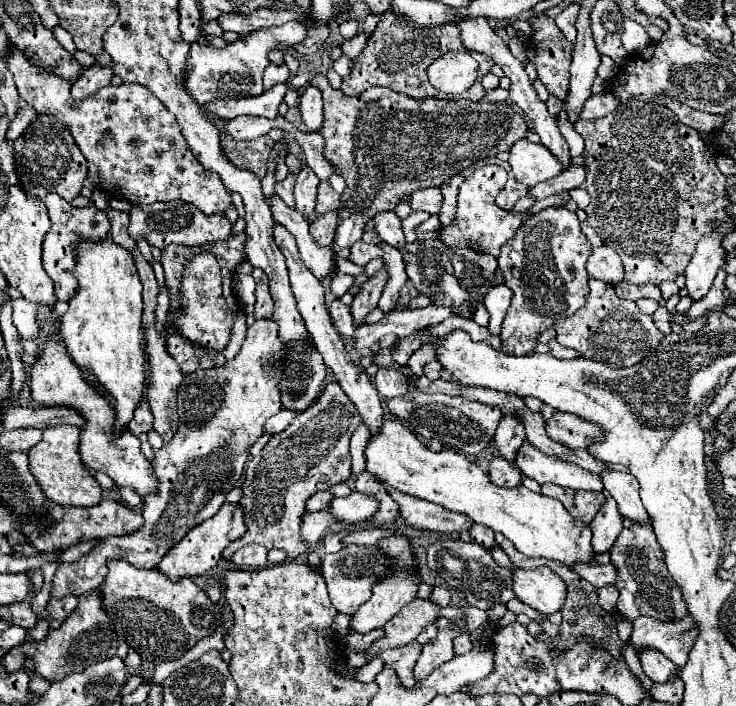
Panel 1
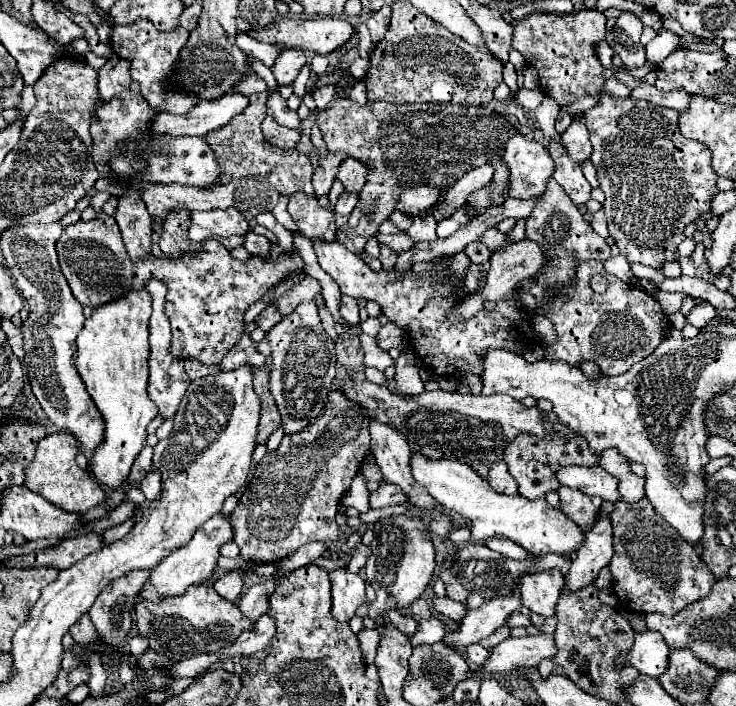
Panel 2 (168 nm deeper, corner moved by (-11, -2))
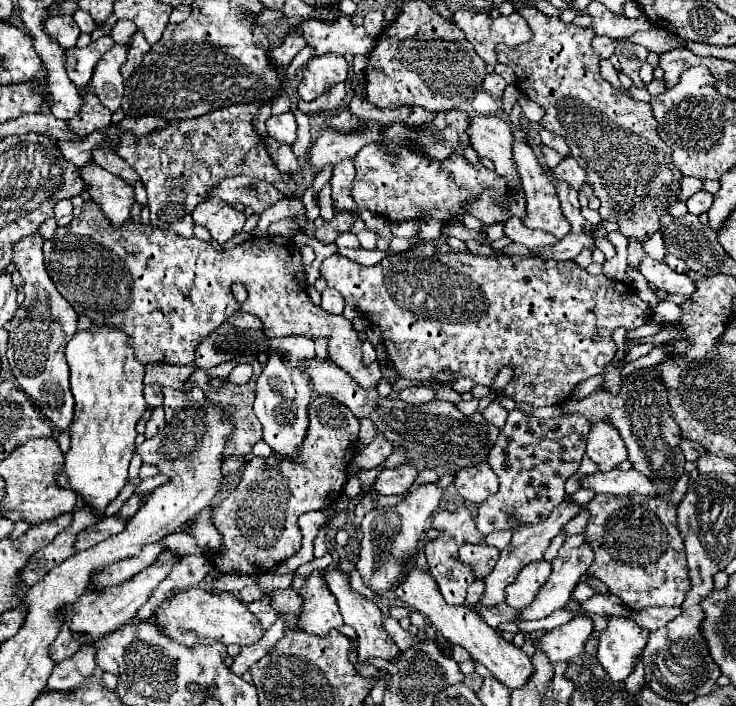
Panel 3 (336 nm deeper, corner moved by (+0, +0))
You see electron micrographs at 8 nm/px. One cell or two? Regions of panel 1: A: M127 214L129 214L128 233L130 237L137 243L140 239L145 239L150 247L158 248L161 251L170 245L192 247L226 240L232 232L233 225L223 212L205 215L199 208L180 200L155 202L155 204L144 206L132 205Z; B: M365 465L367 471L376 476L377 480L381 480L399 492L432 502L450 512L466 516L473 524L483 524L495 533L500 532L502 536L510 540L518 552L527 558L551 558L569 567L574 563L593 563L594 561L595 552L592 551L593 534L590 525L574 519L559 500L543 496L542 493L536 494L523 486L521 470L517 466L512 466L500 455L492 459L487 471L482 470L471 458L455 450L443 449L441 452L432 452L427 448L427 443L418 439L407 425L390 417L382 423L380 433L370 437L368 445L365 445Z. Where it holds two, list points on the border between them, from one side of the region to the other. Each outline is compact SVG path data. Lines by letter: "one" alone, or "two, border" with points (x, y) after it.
A: one
B: two, border (487, 471), (489, 479), (500, 487), (510, 488), (520, 483)

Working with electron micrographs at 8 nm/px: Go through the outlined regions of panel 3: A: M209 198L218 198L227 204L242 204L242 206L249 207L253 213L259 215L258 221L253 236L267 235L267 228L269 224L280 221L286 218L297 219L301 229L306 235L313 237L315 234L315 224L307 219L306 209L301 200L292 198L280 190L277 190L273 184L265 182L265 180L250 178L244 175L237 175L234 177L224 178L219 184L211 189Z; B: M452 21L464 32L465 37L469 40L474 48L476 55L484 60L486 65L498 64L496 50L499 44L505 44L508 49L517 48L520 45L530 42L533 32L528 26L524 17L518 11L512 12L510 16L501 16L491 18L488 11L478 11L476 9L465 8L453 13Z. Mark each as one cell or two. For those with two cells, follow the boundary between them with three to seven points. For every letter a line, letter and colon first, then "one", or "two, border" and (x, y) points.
A: two, border (288, 196), (271, 203), (258, 214)
B: one

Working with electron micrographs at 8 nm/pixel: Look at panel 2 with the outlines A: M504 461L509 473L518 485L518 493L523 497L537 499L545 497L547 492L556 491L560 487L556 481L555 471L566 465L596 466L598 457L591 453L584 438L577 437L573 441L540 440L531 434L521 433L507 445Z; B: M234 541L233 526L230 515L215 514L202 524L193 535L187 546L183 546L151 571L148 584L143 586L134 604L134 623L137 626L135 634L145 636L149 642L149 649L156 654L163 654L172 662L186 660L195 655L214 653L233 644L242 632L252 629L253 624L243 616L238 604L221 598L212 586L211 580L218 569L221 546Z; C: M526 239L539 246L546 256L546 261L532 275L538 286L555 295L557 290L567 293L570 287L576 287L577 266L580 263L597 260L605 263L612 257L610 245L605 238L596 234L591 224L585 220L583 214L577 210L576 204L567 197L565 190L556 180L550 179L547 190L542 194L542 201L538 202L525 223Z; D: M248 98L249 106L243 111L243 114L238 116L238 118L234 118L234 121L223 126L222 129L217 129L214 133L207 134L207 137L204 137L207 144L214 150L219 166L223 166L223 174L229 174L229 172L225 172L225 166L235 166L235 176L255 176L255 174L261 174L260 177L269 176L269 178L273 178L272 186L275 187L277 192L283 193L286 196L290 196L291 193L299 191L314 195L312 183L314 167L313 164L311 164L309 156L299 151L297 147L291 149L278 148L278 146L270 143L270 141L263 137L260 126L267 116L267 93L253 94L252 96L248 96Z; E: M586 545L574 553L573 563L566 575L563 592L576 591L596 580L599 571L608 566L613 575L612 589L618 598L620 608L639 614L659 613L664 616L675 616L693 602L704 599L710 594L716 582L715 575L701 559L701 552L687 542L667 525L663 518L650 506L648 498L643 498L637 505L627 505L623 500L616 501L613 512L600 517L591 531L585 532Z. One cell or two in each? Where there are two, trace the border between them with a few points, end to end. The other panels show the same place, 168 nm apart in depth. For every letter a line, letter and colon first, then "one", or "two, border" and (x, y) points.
A: one
B: two, border (210, 582), (194, 583), (180, 595), (165, 595), (154, 601), (145, 598), (136, 601)
C: one
D: one
E: two, border (608, 514), (612, 525), (613, 537), (613, 553), (608, 561), (608, 565)

